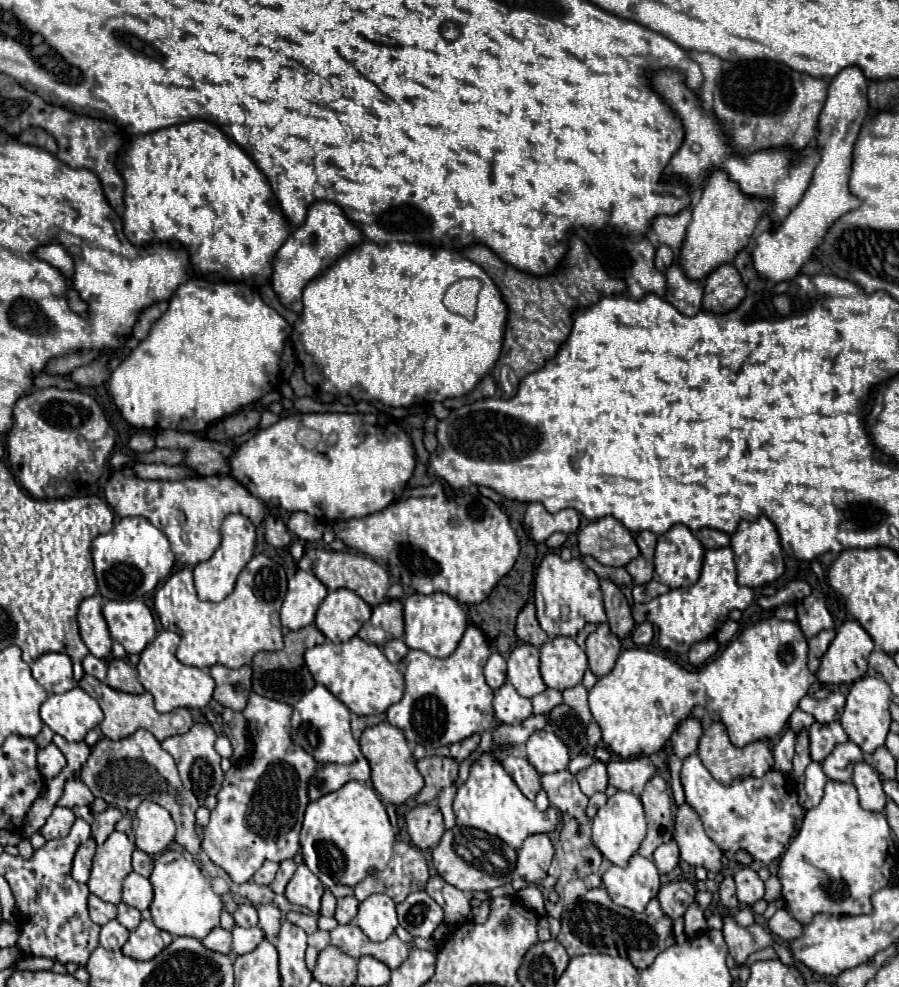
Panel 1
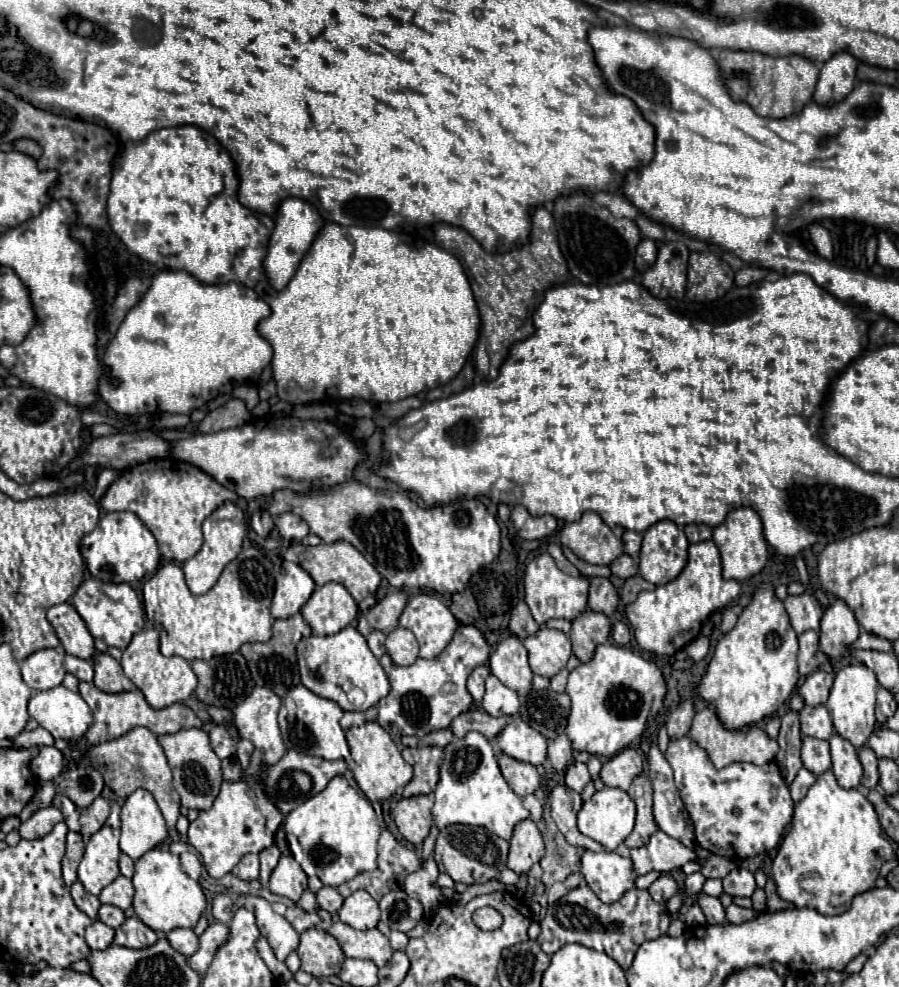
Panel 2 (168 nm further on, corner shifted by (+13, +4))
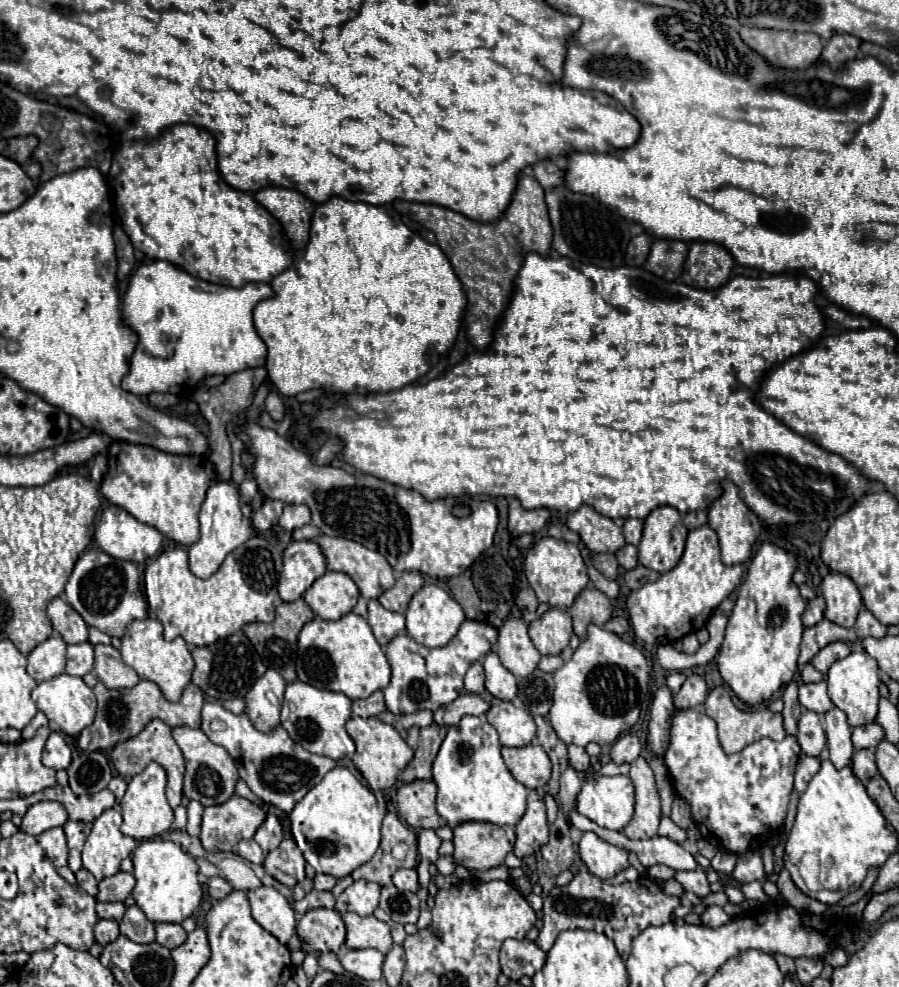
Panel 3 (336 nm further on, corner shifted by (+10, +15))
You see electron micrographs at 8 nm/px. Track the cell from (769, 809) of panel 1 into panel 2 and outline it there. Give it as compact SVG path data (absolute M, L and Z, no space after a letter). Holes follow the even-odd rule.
M689 736L671 740L665 752L665 758L675 772L675 786L685 804L685 810L689 812L689 818L693 820L695 838L699 846L719 856L727 856L727 858L737 856L743 860L743 858L755 858L763 852L769 852L781 842L785 826L791 822L791 816L793 816L793 800L789 796L789 788L785 780L781 778L775 762L769 762L763 766L747 764L747 762L733 762L717 770L709 762L707 754L693 740L689 740Z

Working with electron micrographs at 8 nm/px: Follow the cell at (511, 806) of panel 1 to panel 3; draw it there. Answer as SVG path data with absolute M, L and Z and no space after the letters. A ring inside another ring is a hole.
M466 715L448 727L448 735L432 763L432 779L438 785L436 809L450 827L466 821L488 821L494 825L516 825L526 809L528 791L520 785L500 755L496 729L480 717Z

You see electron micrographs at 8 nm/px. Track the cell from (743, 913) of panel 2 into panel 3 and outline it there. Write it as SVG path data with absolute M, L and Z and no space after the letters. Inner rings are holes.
M724 891L710 893L710 895L706 895L706 897L702 899L702 905L704 905L704 907L708 907L708 905L720 905L720 907L724 907L726 903L728 903L728 897L726 897Z

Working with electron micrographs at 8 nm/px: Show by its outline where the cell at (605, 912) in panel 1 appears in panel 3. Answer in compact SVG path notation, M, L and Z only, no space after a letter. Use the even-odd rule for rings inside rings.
M578 873L566 887L554 887L544 899L544 927L536 939L542 951L550 951L556 937L566 929L600 929L616 943L622 959L628 959L632 951L632 939L650 925L664 925L680 905L680 897L662 893L656 881L642 875L636 881L624 881L620 885L602 883L590 873Z

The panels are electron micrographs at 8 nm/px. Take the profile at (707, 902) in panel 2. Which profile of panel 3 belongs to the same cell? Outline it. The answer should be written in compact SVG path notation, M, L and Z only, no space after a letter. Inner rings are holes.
M694 869L694 871L676 871L674 879L684 887L684 891L690 891L698 897L706 897L710 893L710 883L706 881L704 869Z

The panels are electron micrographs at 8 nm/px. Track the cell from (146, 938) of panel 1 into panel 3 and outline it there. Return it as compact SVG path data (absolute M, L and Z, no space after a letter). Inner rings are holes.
M128 907L124 919L120 921L120 933L134 943L152 943L154 941L154 923L146 919L140 907Z

